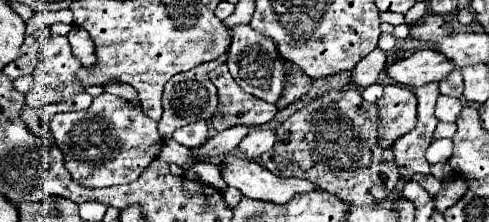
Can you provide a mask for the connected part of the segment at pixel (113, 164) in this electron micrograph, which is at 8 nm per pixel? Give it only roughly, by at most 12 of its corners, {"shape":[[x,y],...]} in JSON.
{"shape":[[102,93],[54,115],[72,179],[132,183],[164,141],[140,105]]}

